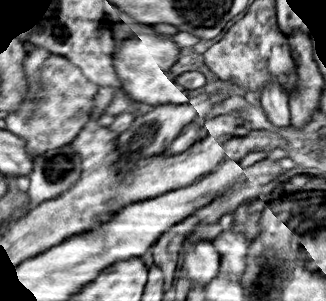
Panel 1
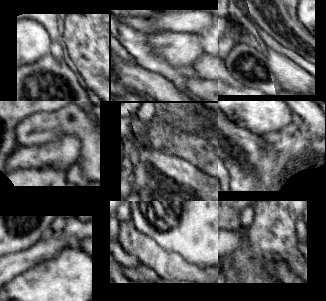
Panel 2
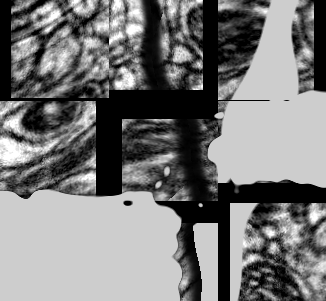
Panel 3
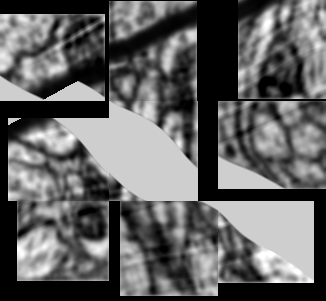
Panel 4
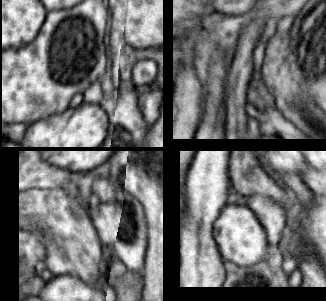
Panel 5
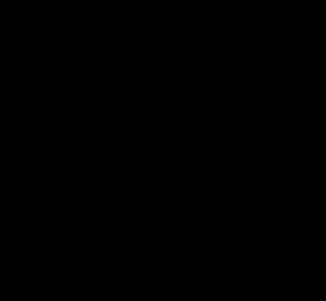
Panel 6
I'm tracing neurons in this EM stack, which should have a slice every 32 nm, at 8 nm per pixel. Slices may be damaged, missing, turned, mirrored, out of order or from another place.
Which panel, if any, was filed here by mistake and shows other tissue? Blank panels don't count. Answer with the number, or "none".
none

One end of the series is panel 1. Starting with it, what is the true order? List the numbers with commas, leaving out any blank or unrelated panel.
1, 5, 4, 3, 2

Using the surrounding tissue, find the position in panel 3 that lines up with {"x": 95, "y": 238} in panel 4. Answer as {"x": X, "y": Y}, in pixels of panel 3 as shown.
{"x": 26, "y": 117}

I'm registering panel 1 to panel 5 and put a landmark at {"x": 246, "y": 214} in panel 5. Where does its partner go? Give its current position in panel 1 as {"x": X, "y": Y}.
{"x": 142, "y": 278}

